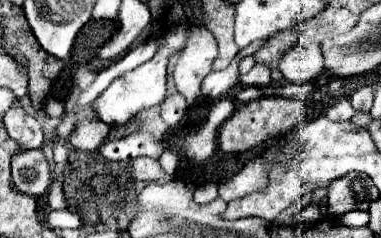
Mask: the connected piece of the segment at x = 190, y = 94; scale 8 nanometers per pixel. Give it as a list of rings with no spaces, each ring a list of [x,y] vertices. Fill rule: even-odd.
[[[195,26],[187,32],[187,42],[175,64],[173,78],[177,92],[185,96],[189,108],[203,100],[201,82],[211,72],[211,64],[217,54],[217,40],[207,28]]]

